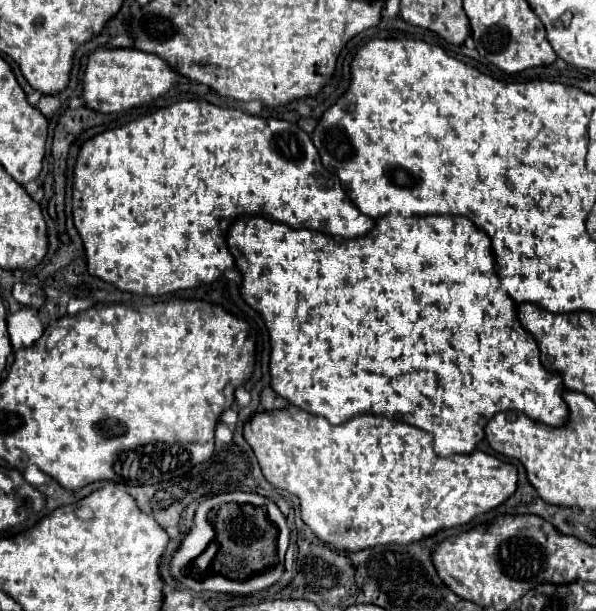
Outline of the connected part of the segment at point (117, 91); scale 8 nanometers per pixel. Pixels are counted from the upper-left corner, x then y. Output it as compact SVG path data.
M97 49L89 55L85 65L81 99L83 105L93 111L117 113L163 95L177 83L177 79L177 71L173 71L163 59L157 59L157 55L137 49Z

